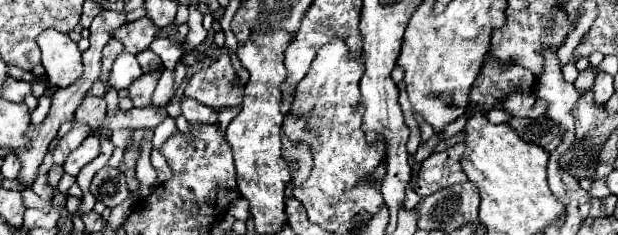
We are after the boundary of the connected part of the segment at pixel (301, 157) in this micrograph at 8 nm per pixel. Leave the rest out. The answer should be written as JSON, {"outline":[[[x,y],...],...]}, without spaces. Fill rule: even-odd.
{"outline":[[[283,136],[282,155],[288,163],[289,160],[294,162],[291,182],[295,187],[299,187],[309,177],[309,171],[313,165],[310,147],[305,143],[293,145],[286,136]],[[296,163],[298,163],[298,169],[296,169]]]}

